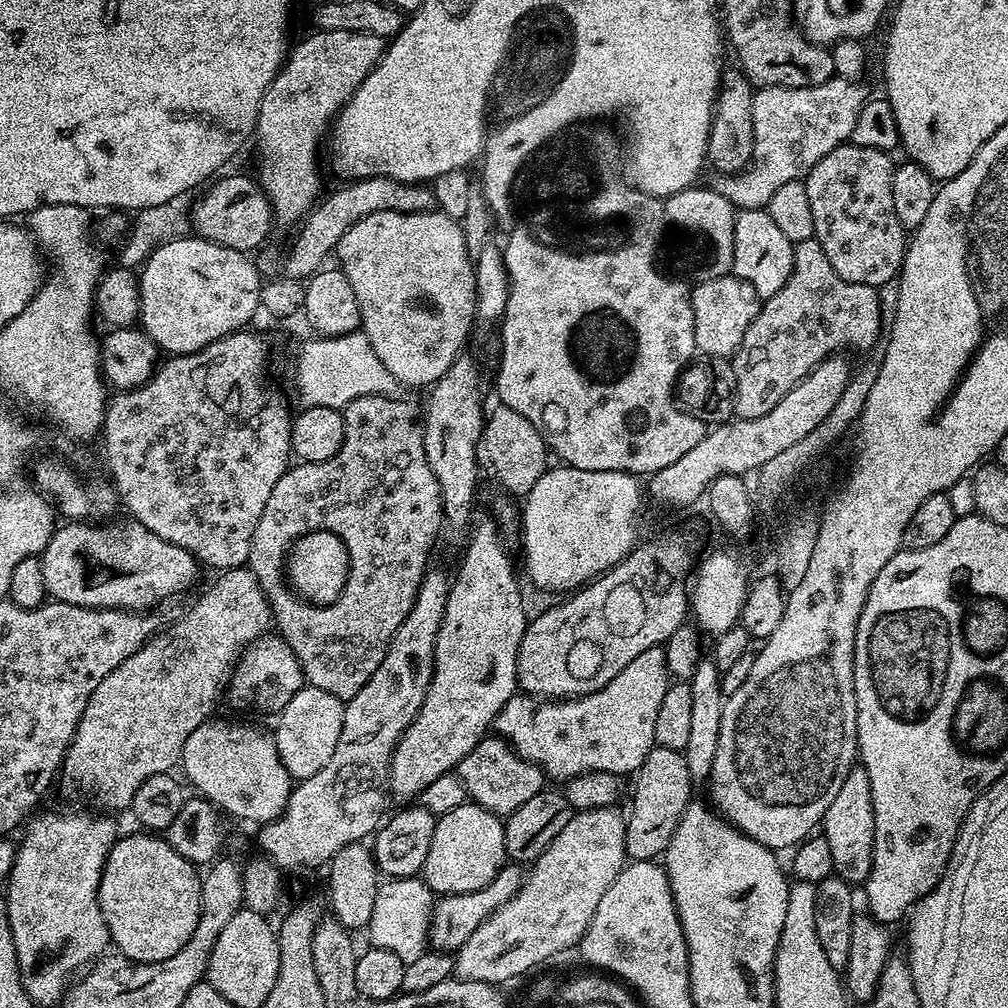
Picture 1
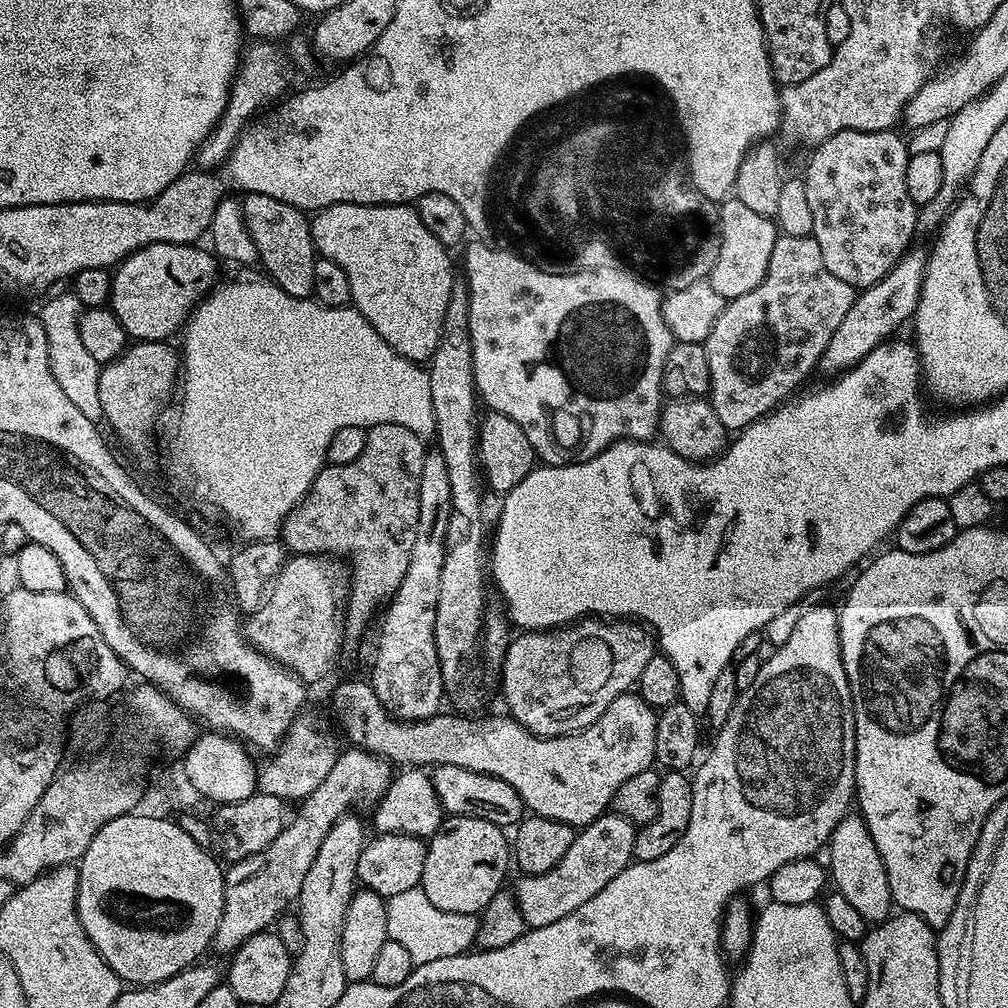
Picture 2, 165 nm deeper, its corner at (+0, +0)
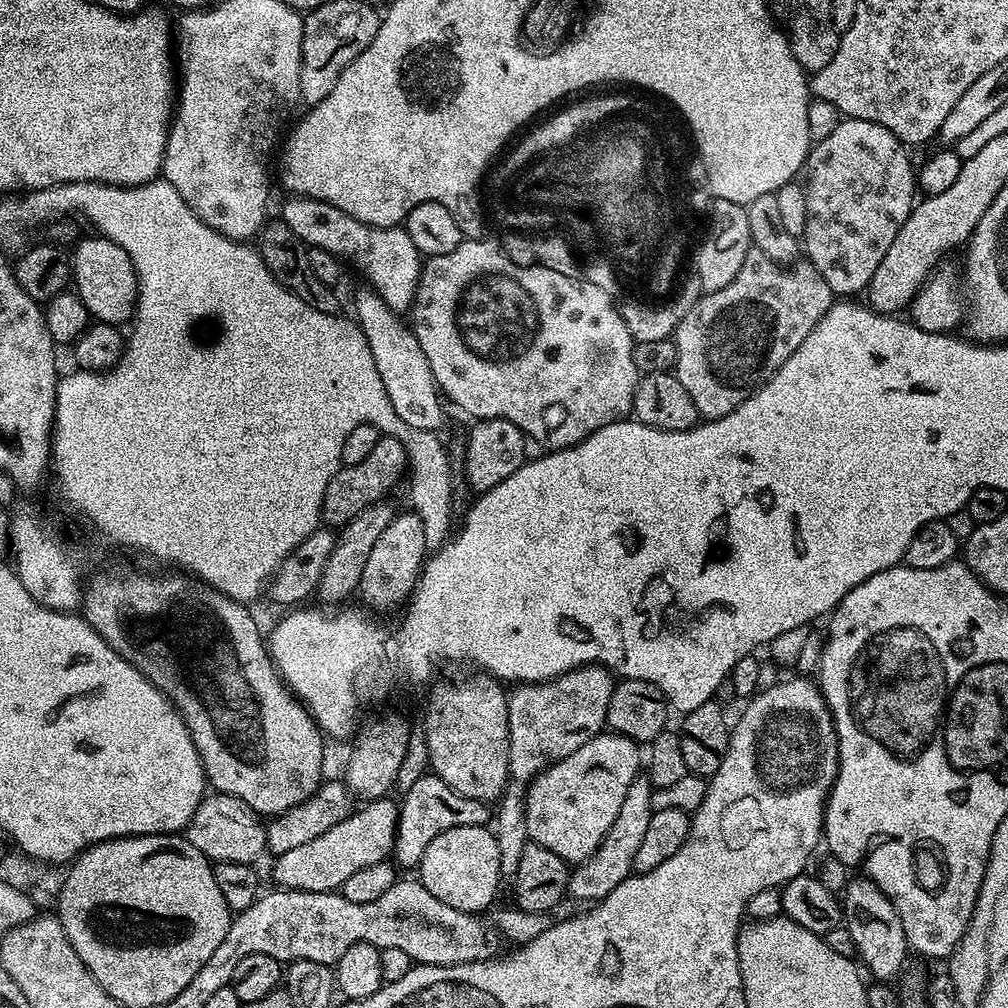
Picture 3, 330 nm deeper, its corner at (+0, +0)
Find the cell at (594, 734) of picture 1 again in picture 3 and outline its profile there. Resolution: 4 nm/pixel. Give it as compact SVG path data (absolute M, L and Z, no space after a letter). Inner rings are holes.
M601 730L590 742L578 746L574 754L551 764L544 772L539 772L528 785L528 796L525 798L526 830L528 839L538 846L546 846L554 850L558 858L562 858L570 866L580 864L595 854L596 848L606 838L610 826L614 826L614 818L618 818L618 810L622 810L622 798L626 798L626 790L642 772L642 748L639 743L620 733Z

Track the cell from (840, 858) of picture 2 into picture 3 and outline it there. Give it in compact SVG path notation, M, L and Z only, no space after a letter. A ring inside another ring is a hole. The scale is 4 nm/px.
M859 879L850 881L842 893L842 924L850 930L855 955L866 972L868 967L867 975L872 975L871 979L876 982L892 982L896 975L899 977L905 971L904 959L910 956L908 939L902 930L902 918L898 918L898 910L894 910L890 898L878 890L873 880Z

